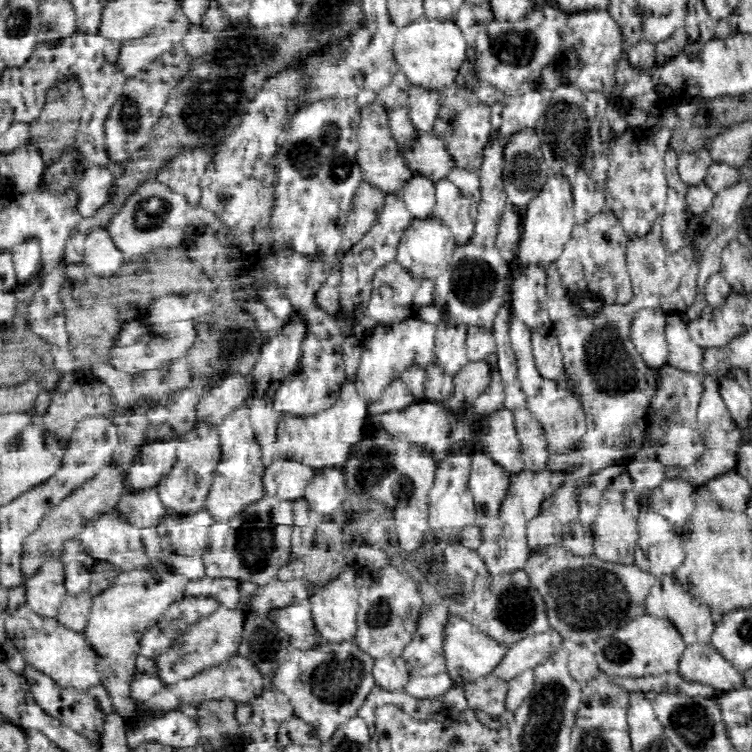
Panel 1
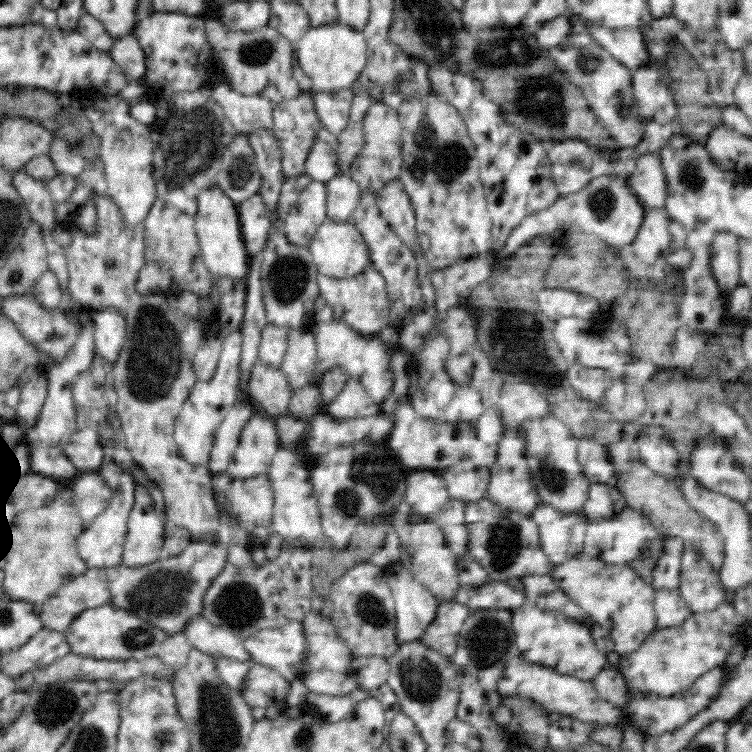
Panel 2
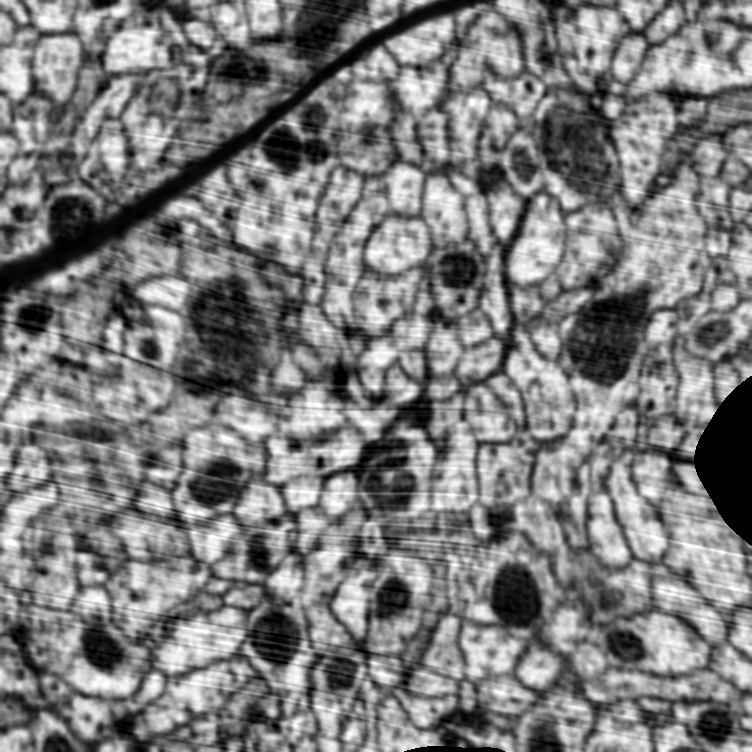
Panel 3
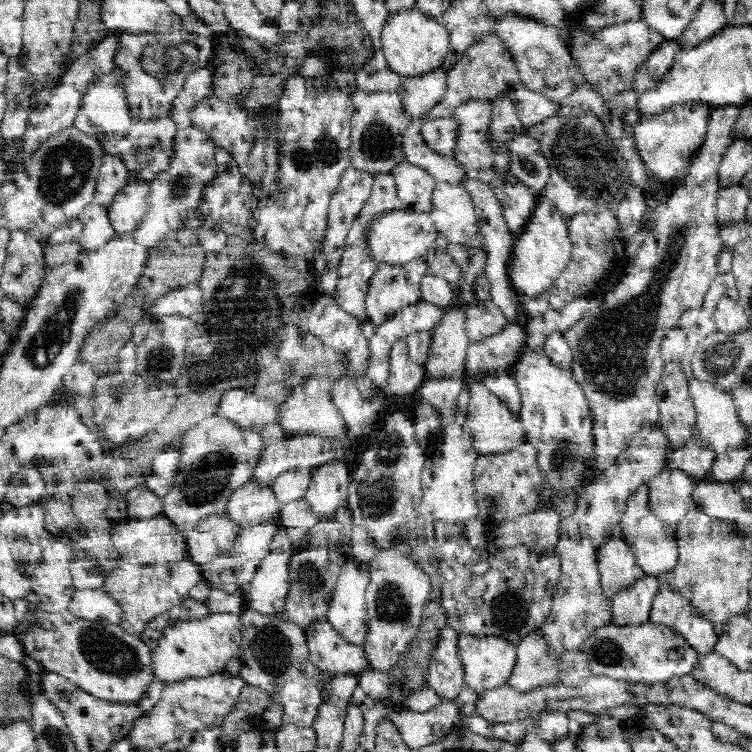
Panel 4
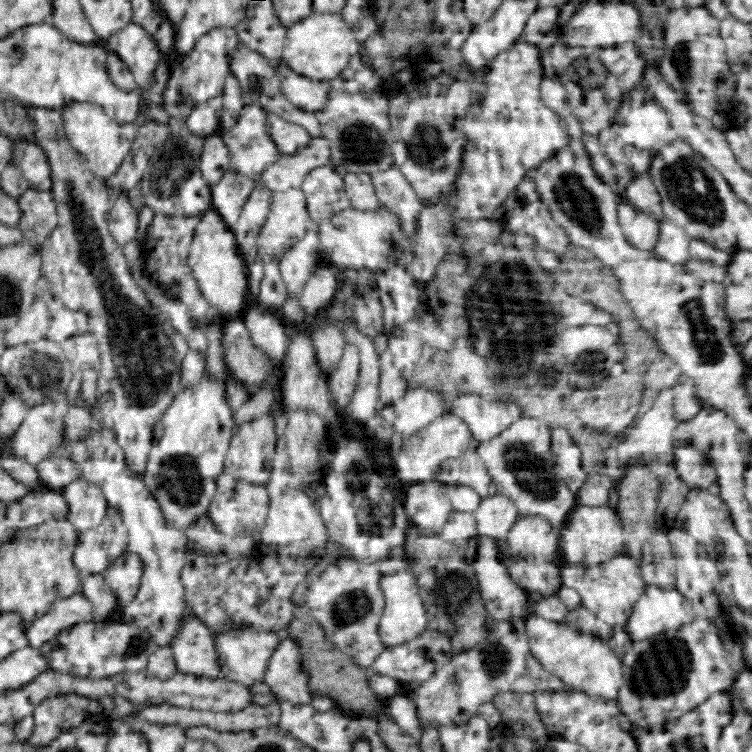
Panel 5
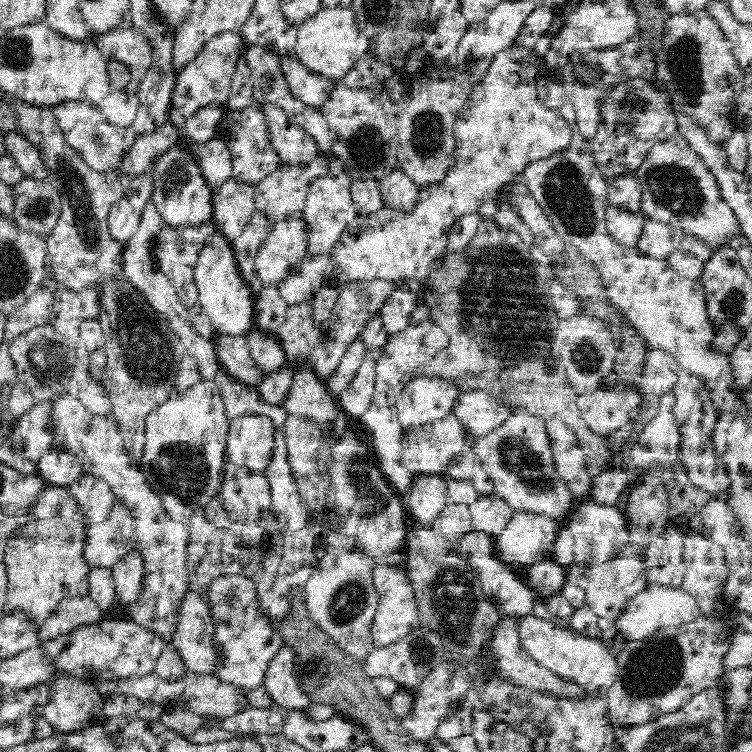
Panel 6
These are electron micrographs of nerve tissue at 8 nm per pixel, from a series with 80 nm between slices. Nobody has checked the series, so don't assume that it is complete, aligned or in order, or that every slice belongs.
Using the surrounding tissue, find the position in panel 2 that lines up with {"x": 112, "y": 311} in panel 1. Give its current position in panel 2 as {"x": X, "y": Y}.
{"x": 637, "y": 305}

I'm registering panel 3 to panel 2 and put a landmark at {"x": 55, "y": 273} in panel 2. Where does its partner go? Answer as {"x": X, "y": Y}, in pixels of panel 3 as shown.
{"x": 721, "y": 275}

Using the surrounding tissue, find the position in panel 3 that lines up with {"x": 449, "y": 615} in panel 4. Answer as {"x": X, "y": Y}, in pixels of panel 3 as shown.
{"x": 456, "y": 604}

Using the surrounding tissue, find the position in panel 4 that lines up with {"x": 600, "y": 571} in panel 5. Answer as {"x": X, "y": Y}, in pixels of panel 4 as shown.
{"x": 151, "y": 571}

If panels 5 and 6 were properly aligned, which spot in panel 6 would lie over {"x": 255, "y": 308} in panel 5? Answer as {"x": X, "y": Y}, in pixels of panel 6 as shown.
{"x": 256, "y": 327}

